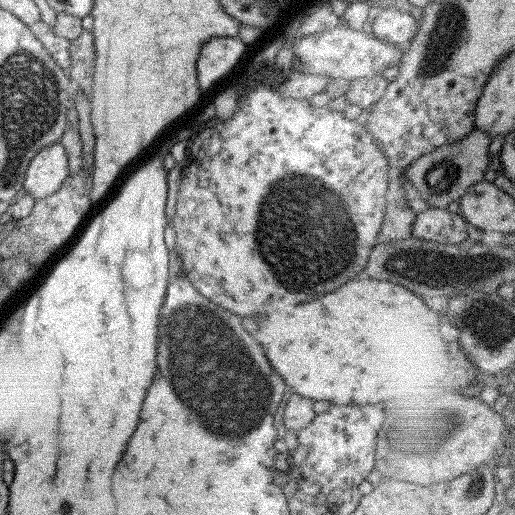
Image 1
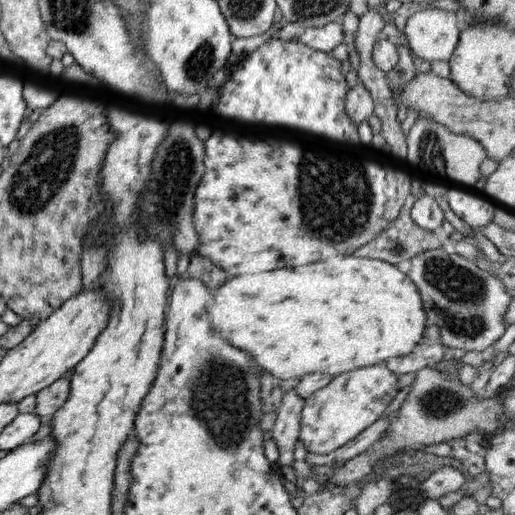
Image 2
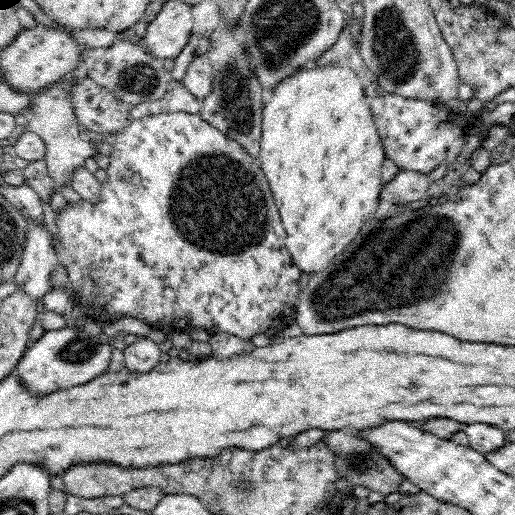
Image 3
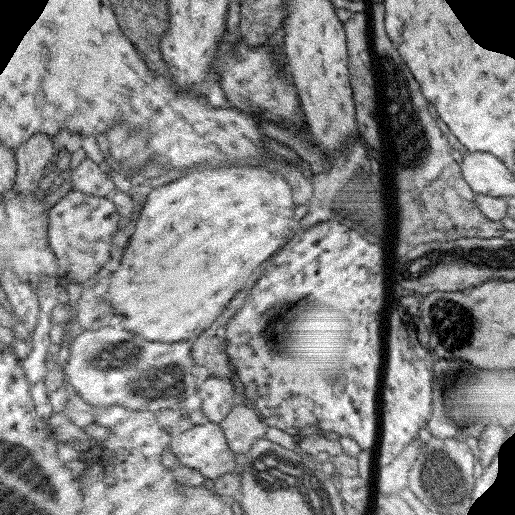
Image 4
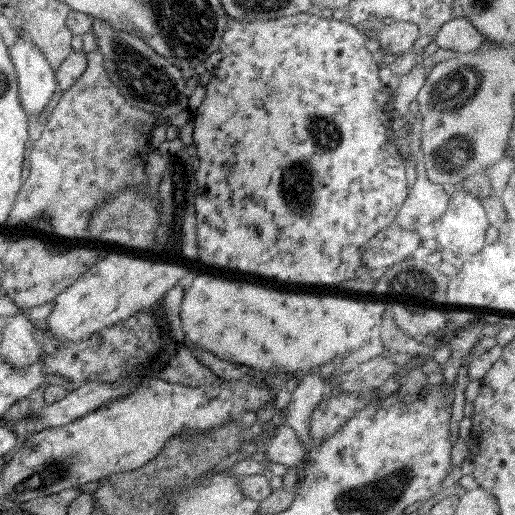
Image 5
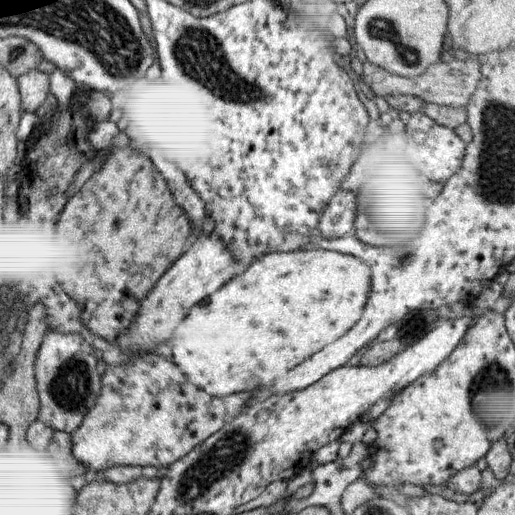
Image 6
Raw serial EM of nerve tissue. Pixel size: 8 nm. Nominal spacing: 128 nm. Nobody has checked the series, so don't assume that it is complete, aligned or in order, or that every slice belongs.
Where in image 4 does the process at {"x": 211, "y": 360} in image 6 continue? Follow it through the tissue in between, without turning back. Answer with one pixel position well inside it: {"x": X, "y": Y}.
{"x": 188, "y": 259}

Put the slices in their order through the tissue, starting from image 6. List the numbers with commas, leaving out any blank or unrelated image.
6, 5, 4, 2, 3, 1

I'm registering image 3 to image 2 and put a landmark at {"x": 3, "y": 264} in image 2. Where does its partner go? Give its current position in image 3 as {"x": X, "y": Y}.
{"x": 323, "y": 502}

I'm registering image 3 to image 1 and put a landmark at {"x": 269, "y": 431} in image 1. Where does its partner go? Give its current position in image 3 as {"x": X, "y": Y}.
{"x": 422, "y": 203}

